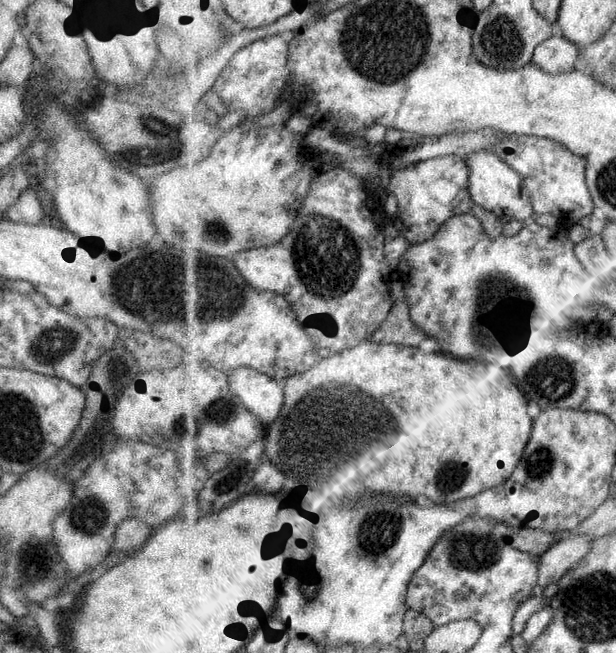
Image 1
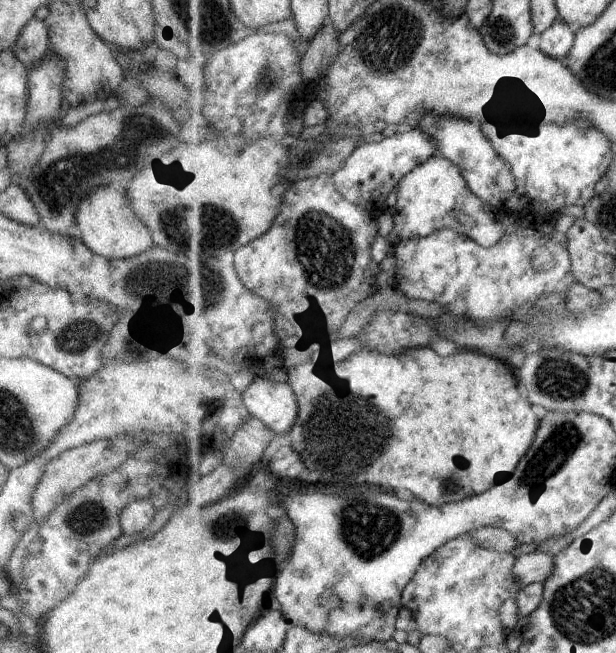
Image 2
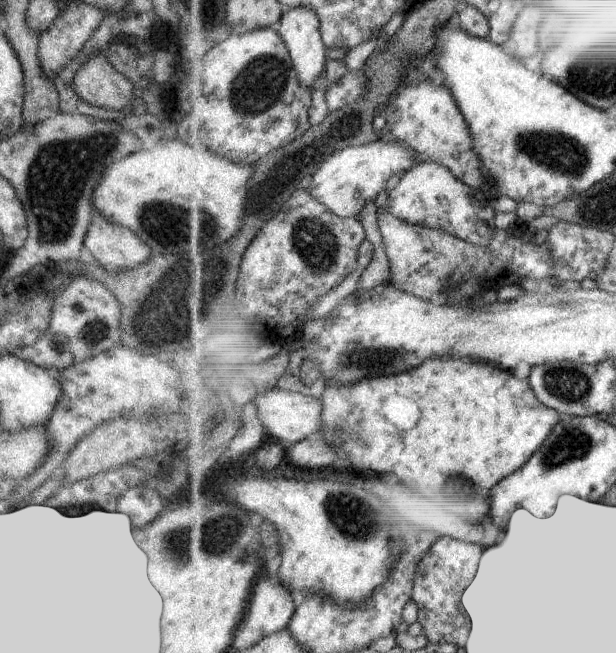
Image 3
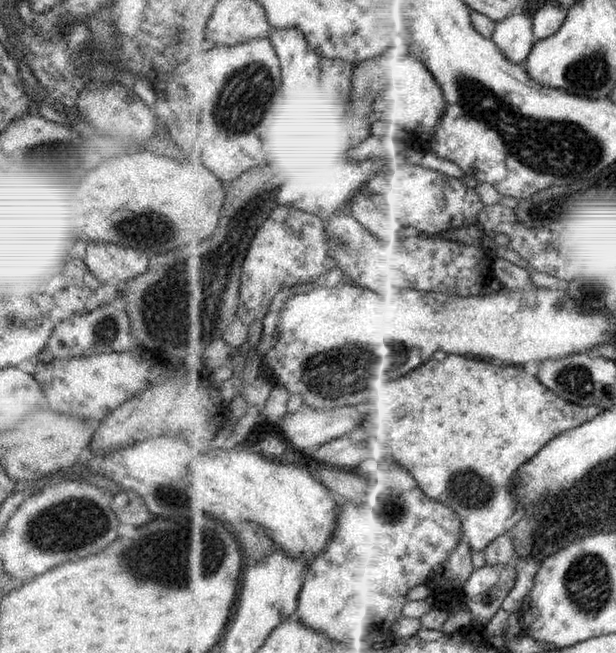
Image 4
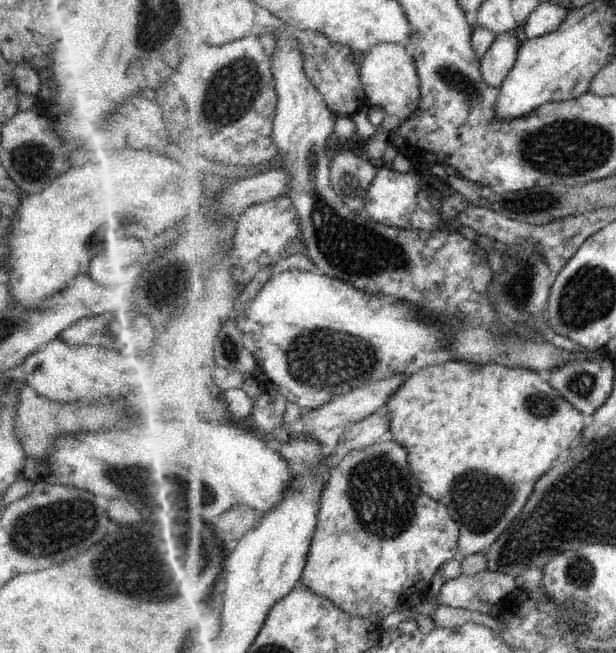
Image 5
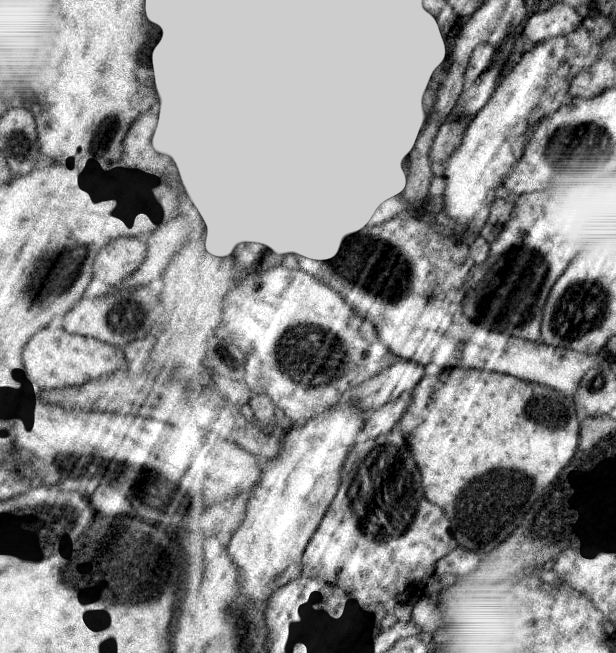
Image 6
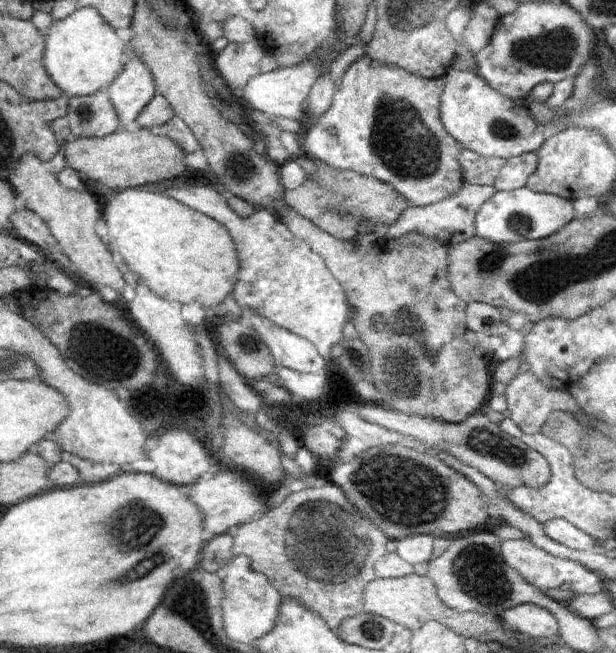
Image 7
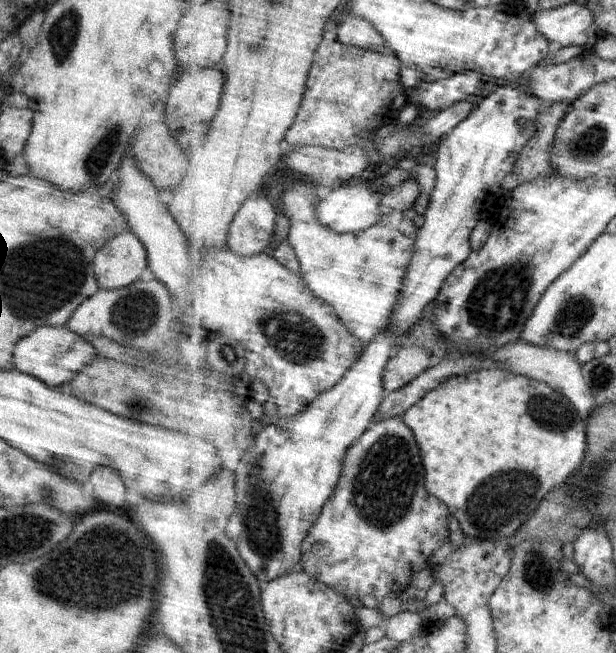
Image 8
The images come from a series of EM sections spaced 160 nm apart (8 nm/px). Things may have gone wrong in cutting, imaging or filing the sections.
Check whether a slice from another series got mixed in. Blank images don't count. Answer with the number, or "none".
7

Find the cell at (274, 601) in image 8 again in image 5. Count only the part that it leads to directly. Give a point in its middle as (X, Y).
(306, 635)

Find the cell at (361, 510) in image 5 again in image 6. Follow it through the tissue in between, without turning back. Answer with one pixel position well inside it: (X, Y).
(383, 536)

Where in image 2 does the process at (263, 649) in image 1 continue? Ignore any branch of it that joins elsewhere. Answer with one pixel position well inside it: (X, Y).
(268, 635)

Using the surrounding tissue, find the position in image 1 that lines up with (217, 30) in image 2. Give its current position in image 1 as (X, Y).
(213, 34)

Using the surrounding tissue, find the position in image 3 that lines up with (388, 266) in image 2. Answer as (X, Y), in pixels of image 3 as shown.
(388, 266)

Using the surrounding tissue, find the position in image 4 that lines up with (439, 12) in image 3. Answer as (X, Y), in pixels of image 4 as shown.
(439, 7)

